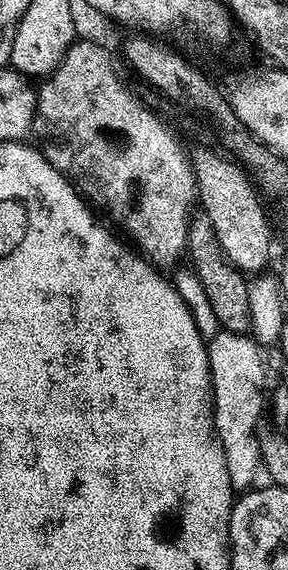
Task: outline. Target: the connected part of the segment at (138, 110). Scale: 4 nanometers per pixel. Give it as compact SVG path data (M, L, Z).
M79 39L70 45L67 53L60 59L59 66L52 71L50 76L42 83L44 83L44 85L41 87L38 86L37 89L38 101L35 107L33 133L34 136L39 136L37 145L43 157L58 173L66 177L67 180L74 185L75 190L79 192L80 197L87 202L88 206L94 207L100 214L102 214L101 212L107 213L108 219L106 218L106 220L110 222L112 226L120 225L120 227L131 236L132 242L130 241L130 244L134 246L142 256L146 257L156 269L167 271L166 269L172 268L171 270L174 270L176 266L180 264L178 261L181 259L184 260L187 252L187 233L191 229L193 220L191 208L194 207L195 209L197 205L196 170L193 168L193 165L183 165L183 155L185 153L179 153L179 149L175 149L175 141L171 141L171 137L163 137L163 129L159 129L159 122L161 122L163 117L160 116L158 112L154 113L154 111L123 82L122 75L115 70L114 59L111 58L101 46L94 45L91 41L81 41L81 39Z

